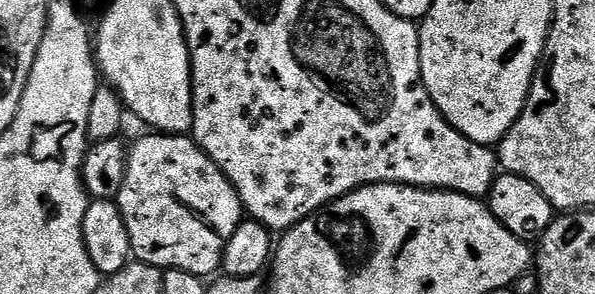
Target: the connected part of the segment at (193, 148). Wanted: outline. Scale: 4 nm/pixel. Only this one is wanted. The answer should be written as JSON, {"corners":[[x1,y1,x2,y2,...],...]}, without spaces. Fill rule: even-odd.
{"corners":[[148,133,132,147,129,146,116,204,122,213,135,260,137,258,150,267,160,267,164,271,173,269,205,278,212,271,219,270,219,256,182,243,182,223,176,219,175,197,184,206,190,206,198,214,208,217,222,239,232,236,244,221,244,204,232,182,193,142,191,136,172,134]]}

